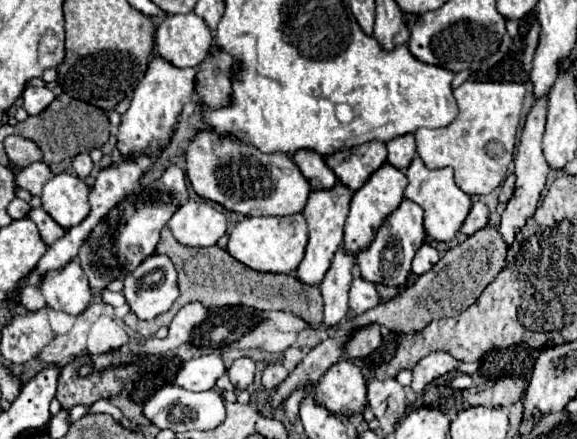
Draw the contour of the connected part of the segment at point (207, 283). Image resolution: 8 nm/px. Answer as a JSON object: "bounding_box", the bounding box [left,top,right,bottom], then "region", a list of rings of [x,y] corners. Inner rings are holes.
{"bounding_box":[124,226,322,338],"region":[[[168,226],[162,230],[162,238],[160,238],[160,244],[158,244],[154,254],[170,256],[170,260],[174,262],[176,272],[178,272],[180,296],[174,302],[172,310],[160,314],[154,320],[144,322],[144,320],[138,320],[132,312],[126,314],[126,318],[124,318],[126,326],[130,326],[140,336],[146,336],[146,338],[154,336],[160,326],[168,326],[172,322],[172,318],[176,316],[176,312],[184,304],[190,304],[190,302],[202,302],[206,308],[212,308],[212,306],[238,306],[240,304],[240,306],[252,306],[252,308],[260,308],[260,310],[286,310],[286,312],[292,312],[292,314],[304,318],[308,324],[322,324],[322,296],[320,296],[320,290],[312,288],[312,286],[306,286],[306,284],[300,284],[294,276],[256,272],[252,268],[246,268],[238,260],[234,260],[226,250],[220,250],[218,246],[210,246],[210,248],[184,246],[178,240],[174,240]]]}

